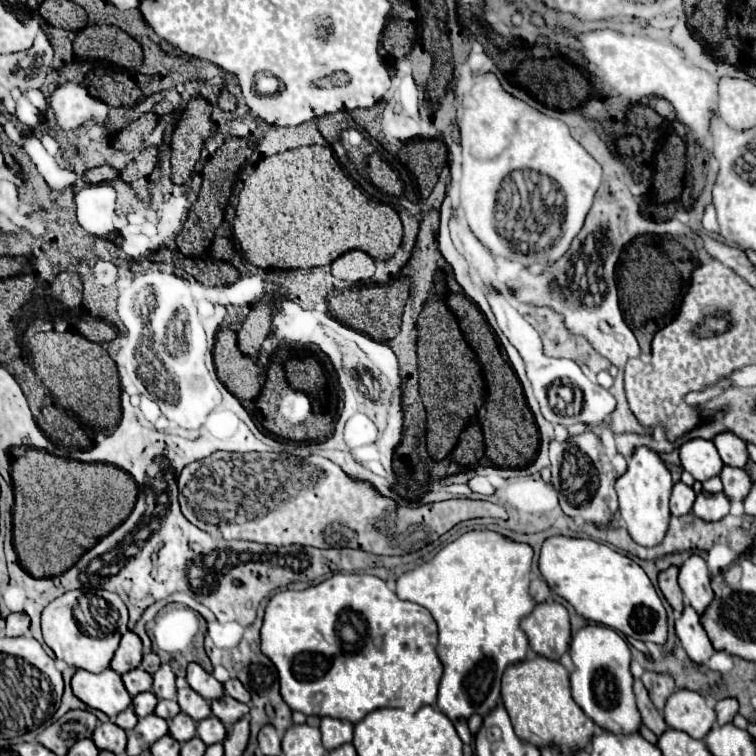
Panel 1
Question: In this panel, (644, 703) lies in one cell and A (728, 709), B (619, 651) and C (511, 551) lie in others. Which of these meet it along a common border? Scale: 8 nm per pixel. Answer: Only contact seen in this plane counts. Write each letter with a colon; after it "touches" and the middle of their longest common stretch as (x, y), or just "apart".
A: apart
B: touches (635, 702)
C: apart

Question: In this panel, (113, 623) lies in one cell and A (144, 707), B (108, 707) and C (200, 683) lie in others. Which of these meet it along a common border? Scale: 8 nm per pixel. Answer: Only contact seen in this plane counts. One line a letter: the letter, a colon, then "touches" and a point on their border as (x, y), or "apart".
A: apart
B: touches (93, 672)
C: apart

